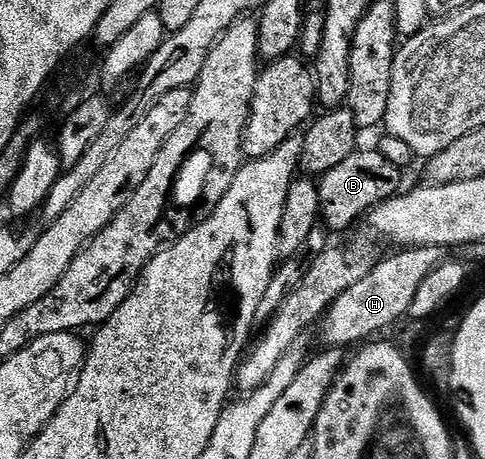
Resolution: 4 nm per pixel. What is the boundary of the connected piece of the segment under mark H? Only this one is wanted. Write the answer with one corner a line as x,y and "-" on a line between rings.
438,245
404,247
392,252
396,253
382,258
380,262
377,260
372,266
370,275
358,279
354,287
342,291
342,295
334,299
334,303
324,314
322,324
319,326
320,333
324,336
325,346
359,346
383,334
380,332
390,328
399,317
407,318
411,314
414,295
422,279
426,279
426,275
430,275
430,271
434,271
434,267
438,267
446,257
445,250

